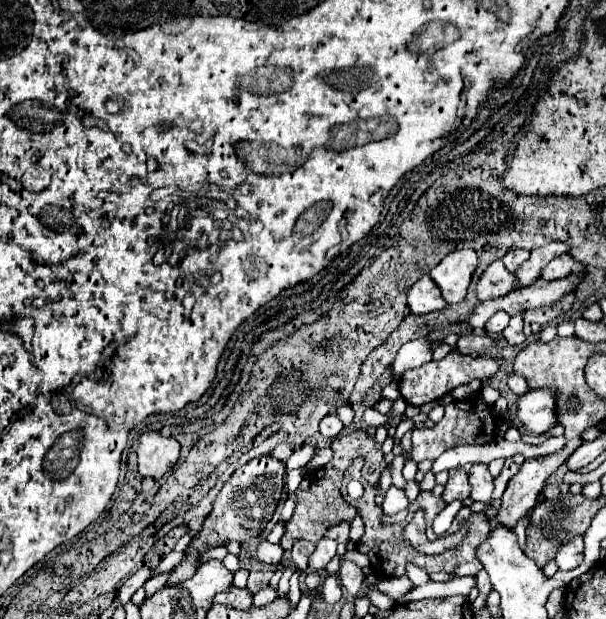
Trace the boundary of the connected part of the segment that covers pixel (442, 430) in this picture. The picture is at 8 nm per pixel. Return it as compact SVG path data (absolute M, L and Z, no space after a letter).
M479 395L465 399L465 401L453 401L449 405L445 405L445 415L439 423L435 423L433 427L421 427L421 429L413 429L413 461L419 463L423 459L431 459L435 461L443 451L447 451L449 447L461 445L461 443L491 443L497 437L497 427L499 427L499 415L495 413L493 405L487 405Z

